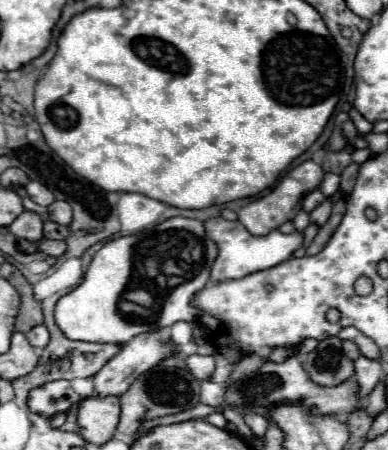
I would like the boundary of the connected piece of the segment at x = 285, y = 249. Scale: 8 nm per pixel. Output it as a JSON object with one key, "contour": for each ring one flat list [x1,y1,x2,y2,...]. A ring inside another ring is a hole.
{"contour":[[221,216,209,218,205,222,205,230,207,230,207,236,211,240,215,240,217,246,219,246,219,256,217,256,213,268,211,268,211,282,213,284,219,284,219,282,225,282,225,280,243,278,243,276,249,276,249,274,279,266,281,262,289,260,291,254,297,248,301,248,301,242,303,242,303,234,301,232,281,234,279,230,273,230,267,236,253,236,253,234,249,234,245,230,243,224,229,222,229,220,221,218]]}

